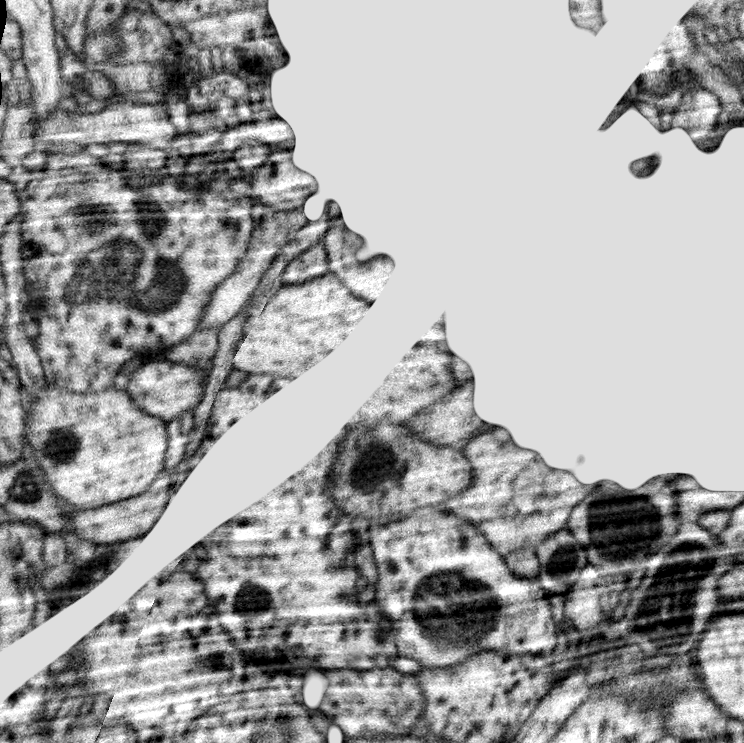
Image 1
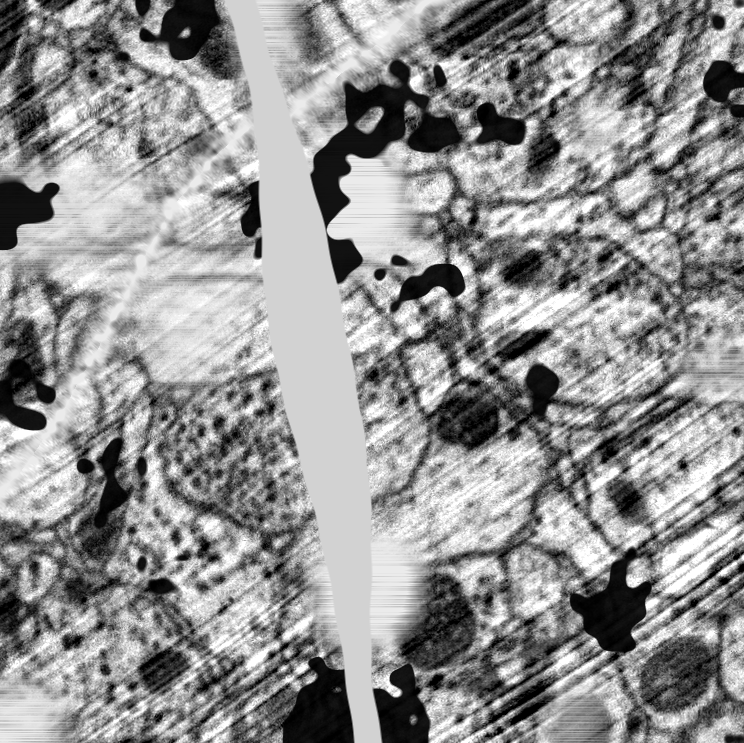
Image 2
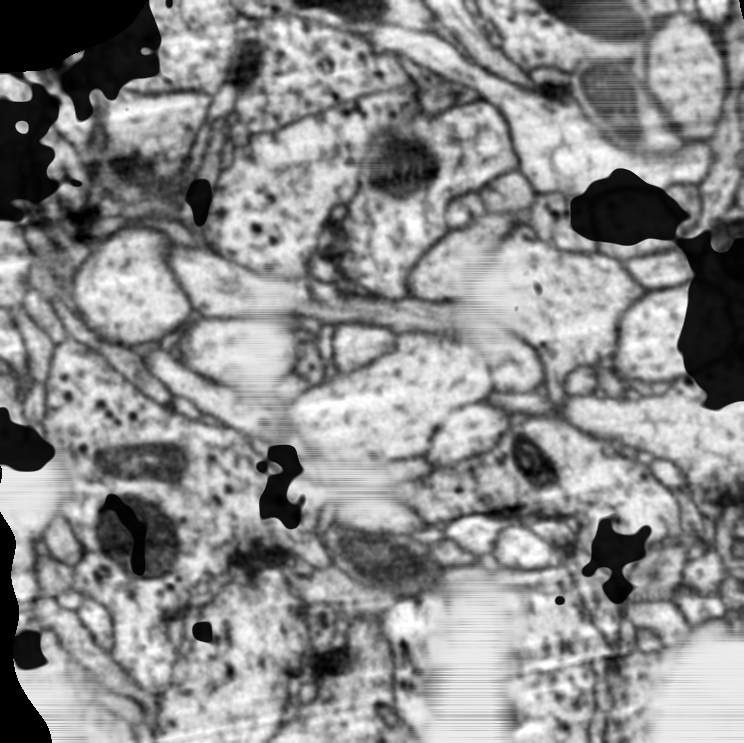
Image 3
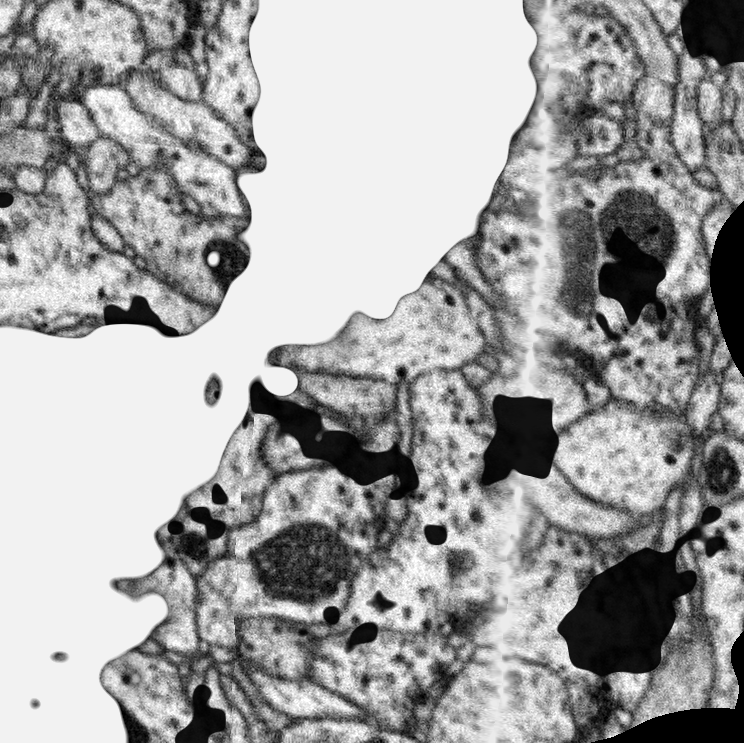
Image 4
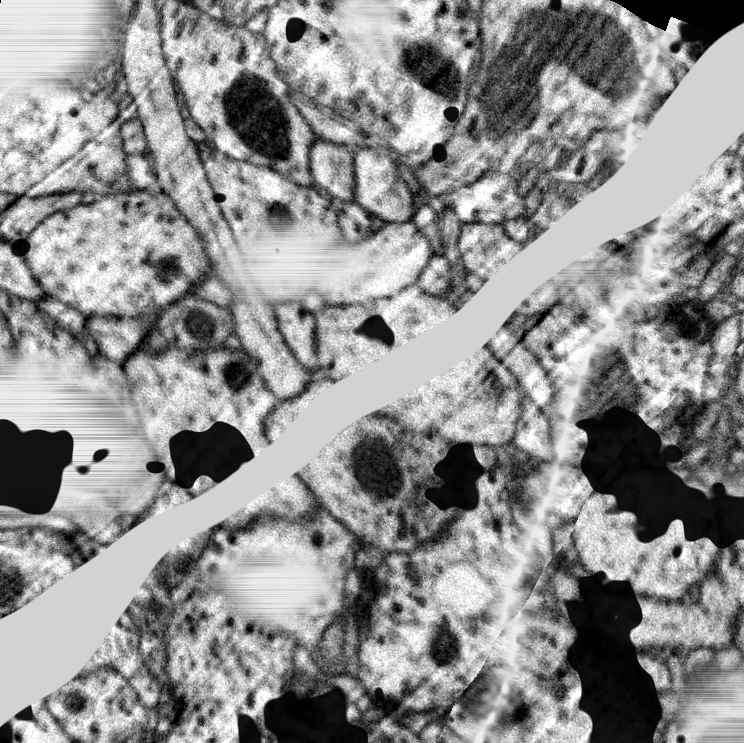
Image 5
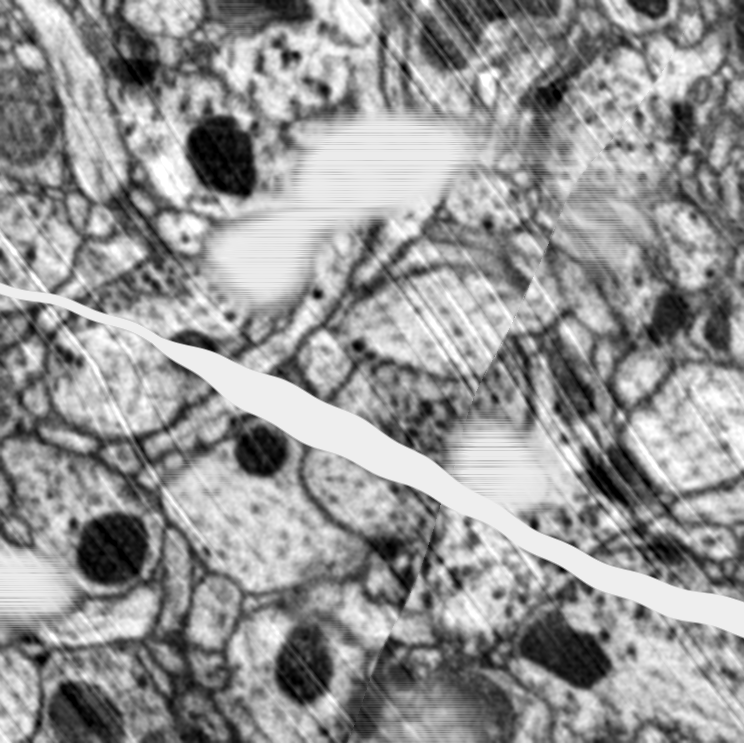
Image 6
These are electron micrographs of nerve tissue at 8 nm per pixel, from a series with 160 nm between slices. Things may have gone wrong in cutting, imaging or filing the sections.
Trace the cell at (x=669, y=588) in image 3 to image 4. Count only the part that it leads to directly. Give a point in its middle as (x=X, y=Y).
(x=104, y=158)

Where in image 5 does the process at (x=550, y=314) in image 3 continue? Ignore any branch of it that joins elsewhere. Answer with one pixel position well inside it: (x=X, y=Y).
(x=205, y=419)

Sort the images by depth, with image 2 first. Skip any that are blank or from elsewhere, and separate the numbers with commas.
2, 6, 5, 1, 4, 3

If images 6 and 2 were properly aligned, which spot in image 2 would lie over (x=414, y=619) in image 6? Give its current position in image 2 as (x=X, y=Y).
(x=314, y=629)

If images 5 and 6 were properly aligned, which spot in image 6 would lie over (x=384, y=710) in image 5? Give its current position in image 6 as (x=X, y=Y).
(x=465, y=650)

